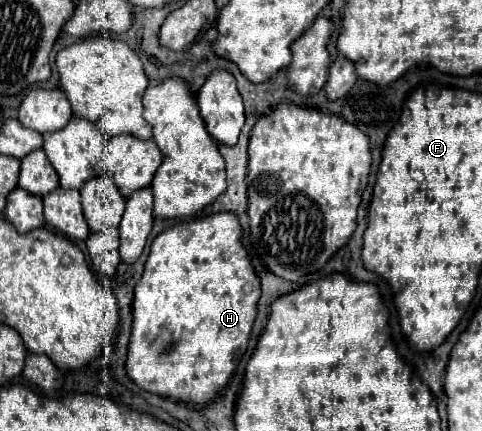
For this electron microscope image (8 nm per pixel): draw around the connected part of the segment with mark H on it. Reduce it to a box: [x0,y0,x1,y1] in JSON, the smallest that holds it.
[127,213,259,405]

